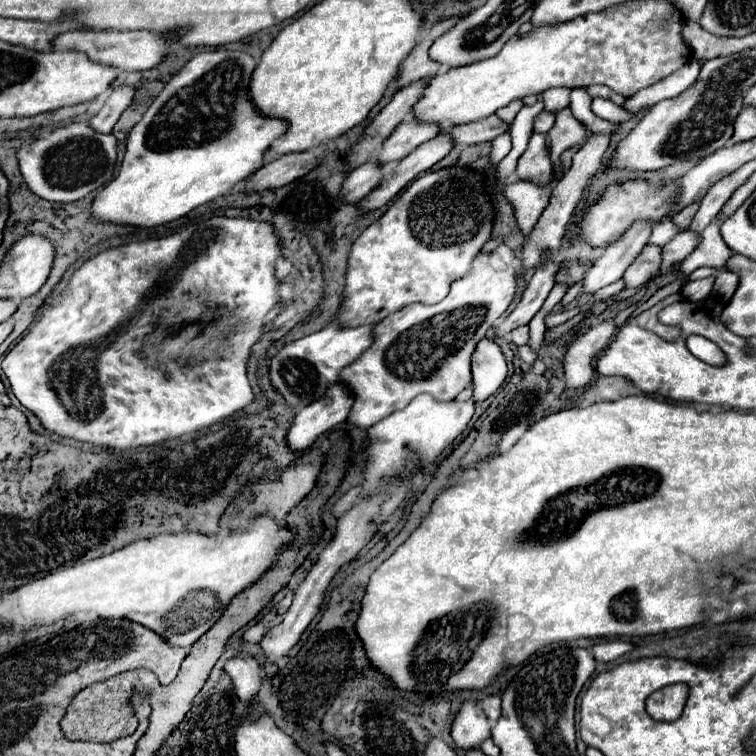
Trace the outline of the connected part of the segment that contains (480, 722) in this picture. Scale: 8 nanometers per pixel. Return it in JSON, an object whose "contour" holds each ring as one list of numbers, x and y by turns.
{"contour":[[465,702,451,726,451,738,457,748,475,750,489,738,489,720,475,706,475,702]]}

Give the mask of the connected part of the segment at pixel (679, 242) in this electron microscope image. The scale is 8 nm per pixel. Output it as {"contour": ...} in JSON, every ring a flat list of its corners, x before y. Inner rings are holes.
{"contour":[[689,230,677,234,669,244,663,246,663,264,659,268,659,274,669,272,675,262,683,262,685,256,689,256,695,248,697,248,697,234]]}

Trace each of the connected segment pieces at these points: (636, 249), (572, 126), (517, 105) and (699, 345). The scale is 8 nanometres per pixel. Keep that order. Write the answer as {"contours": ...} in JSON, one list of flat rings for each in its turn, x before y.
{"contours":[[[637,220,619,240,611,242,585,274,583,292,595,294,599,288,619,280,627,266,631,266,637,254,645,248,655,226,657,222,649,224,649,220]],[[567,108,565,112,557,114,557,122,547,132,547,138,551,142,551,162,555,164,555,174,561,176,563,174,563,170,561,170,561,154,567,148,583,146,587,142,587,132,585,132,583,124,577,124,577,120,573,120,573,114]],[[515,100,515,102,511,102,511,104,507,104,505,108,499,108,495,114,501,118,501,120,505,120,505,122,513,122,513,118,517,116,517,112,521,110,521,106,523,106,523,100]],[[689,336,687,338,687,348,691,350,693,356,697,356,699,360,703,360,711,366,723,366,727,362,723,350,715,342,711,342,703,336]]]}

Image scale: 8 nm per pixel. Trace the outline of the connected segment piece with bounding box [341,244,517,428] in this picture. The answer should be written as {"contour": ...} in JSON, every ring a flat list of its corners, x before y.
{"contour":[[499,244,493,252,479,252,469,276,455,280,441,302,427,306,415,302,381,320,375,328,375,342,341,370,341,380,355,396,347,420,359,428,371,428,389,414,403,410,423,392,437,400,455,400,471,382,469,356,477,340,487,336,493,322,515,298,513,258,513,250,507,244]]}

